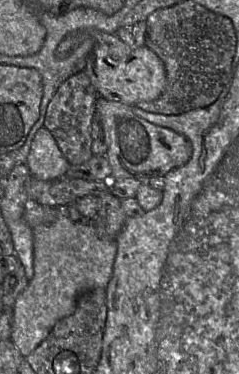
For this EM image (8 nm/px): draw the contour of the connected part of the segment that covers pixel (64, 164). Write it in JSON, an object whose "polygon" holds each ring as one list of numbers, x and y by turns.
{"polygon":[[44,127,36,133,27,160,30,176,41,181,55,182,63,178,71,166]]}

